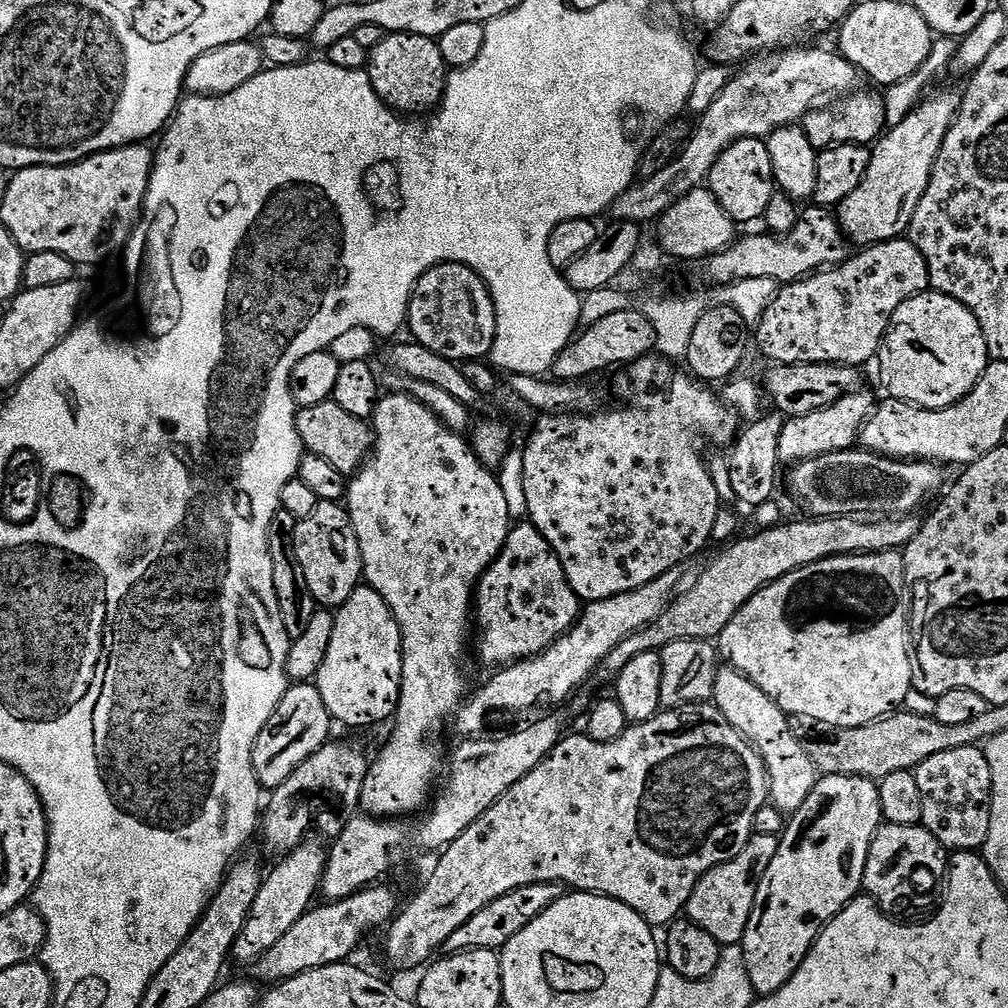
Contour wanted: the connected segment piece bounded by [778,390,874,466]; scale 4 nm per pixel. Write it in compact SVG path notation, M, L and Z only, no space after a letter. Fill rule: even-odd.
M861 390L838 398L838 402L822 410L814 410L810 414L785 419L782 434L778 438L781 465L800 466L822 454L857 447L860 431L864 429L864 423L872 416L873 407L874 399L872 400L871 394L867 390Z

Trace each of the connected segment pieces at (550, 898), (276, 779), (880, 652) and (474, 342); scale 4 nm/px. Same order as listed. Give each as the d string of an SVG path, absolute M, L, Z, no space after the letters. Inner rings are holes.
M535 884L510 890L510 894L502 894L502 898L490 902L490 906L482 906L482 910L478 910L470 922L462 922L462 926L458 926L458 930L446 938L443 951L455 954L470 950L502 950L506 942L518 934L518 930L526 930L526 926L530 926L530 922L534 922L534 918L538 918L538 914L542 914L542 910L546 910L546 906L553 904L561 894L560 884Z
M296 682L288 687L286 694L282 694L282 702L270 714L270 722L262 726L262 734L254 742L252 765L256 781L261 789L271 790L282 786L310 754L314 754L323 744L329 743L328 736L334 729L334 721L326 710L326 702L322 702L322 694L316 689L315 683Z
M899 551L895 552L863 552L857 556L835 556L822 562L814 562L810 566L802 566L766 586L722 630L718 637L718 652L724 656L729 665L742 673L766 698L788 713L789 716L814 718L818 722L830 722L830 726L853 728L875 724L885 716L891 716L903 705L906 694L913 691L912 686L912 654L910 651L910 608L906 603L906 585L904 582L904 557Z
M435 264L430 270L426 270L426 274L422 274L418 278L418 282L412 287L412 296L408 300L408 315L406 317L407 331L412 331L411 339L415 343L421 344L426 347L427 350L433 351L434 354L441 355L442 358L455 362L463 362L462 360L480 360L489 355L494 346L494 334L496 333L496 307L492 301L492 295L488 293L488 288L484 284L484 280L480 275L473 270L473 268L467 268L465 264Z

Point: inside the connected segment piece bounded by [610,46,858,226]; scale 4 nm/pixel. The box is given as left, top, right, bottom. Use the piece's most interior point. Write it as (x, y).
(777, 94)

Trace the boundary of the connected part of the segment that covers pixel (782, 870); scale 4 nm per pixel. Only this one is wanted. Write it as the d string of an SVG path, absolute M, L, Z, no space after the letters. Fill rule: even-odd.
M820 776L806 802L802 802L797 812L791 813L779 837L778 850L770 866L766 866L766 874L762 874L760 879L754 910L750 910L750 922L742 941L746 974L750 974L752 990L757 997L782 990L798 966L802 966L820 931L851 900L861 895L870 846L881 823L879 783L861 776Z

